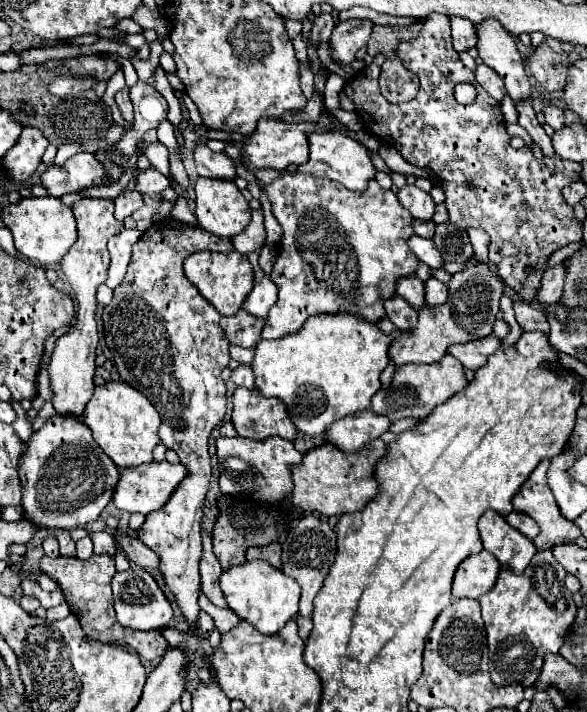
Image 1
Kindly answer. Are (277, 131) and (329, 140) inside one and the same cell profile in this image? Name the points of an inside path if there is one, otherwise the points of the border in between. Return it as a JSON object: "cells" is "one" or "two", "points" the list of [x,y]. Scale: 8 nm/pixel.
{"cells":"two","points":[[298,166],[307,163],[309,159],[309,145],[308,138],[305,138],[306,133]]}

